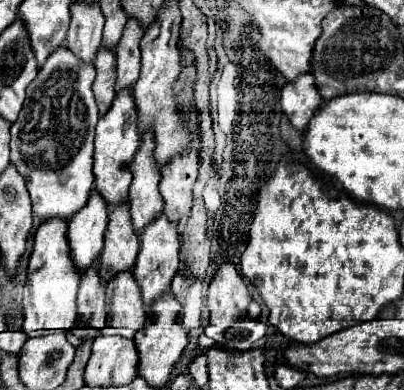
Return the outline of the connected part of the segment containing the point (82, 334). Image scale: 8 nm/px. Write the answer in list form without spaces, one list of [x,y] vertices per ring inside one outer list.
[[[80,327],[80,329],[70,329],[68,333],[66,333],[66,337],[68,337],[68,341],[78,349],[80,345],[82,345],[82,341],[86,341],[86,339],[96,339],[100,335],[100,331],[98,329],[88,329],[88,327]]]

